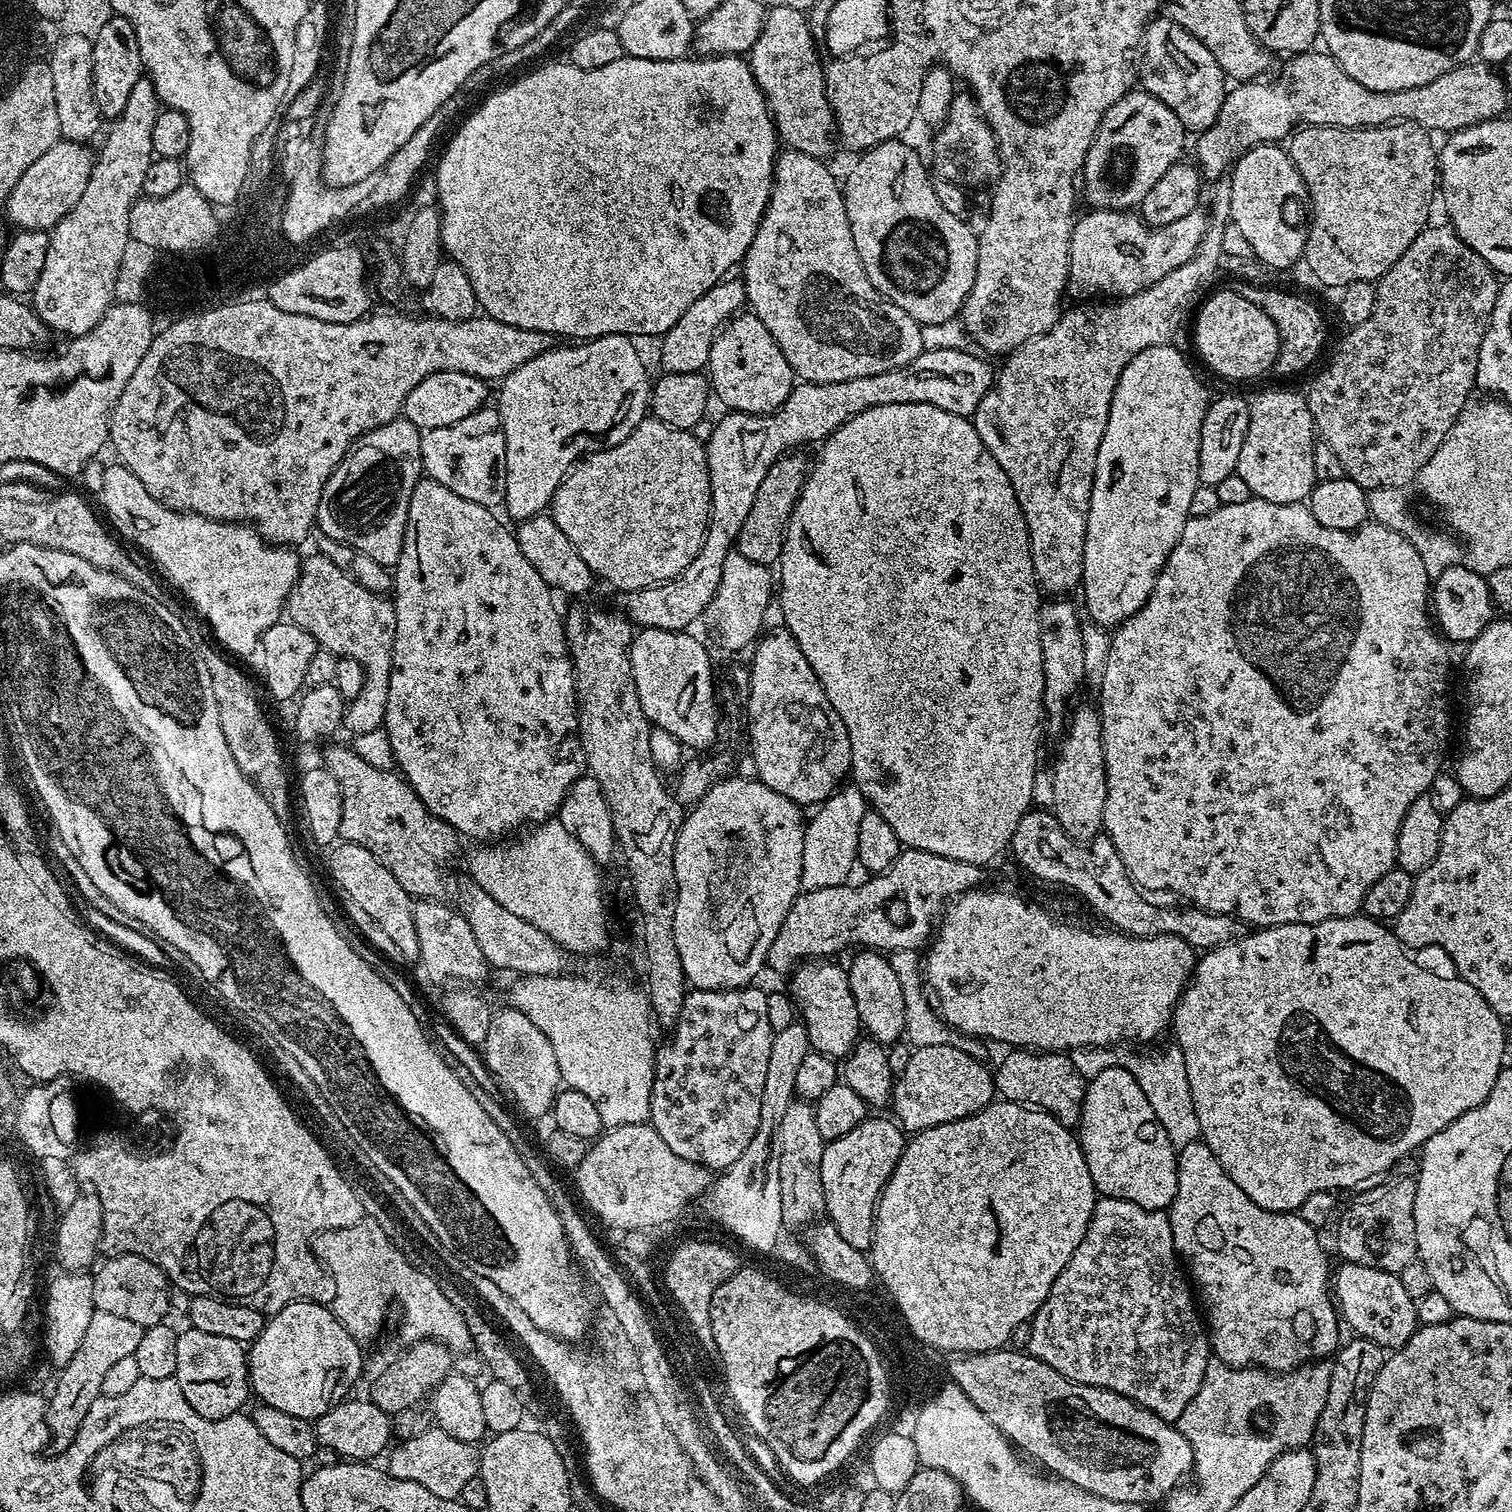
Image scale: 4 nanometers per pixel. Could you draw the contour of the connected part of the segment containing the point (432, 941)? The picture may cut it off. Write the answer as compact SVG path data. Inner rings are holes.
M420 898L412 905L414 914L414 930L418 933L419 967L424 967L428 976L436 980L461 980L464 986L476 986L490 973L490 965L484 961L482 950L478 950L478 942L474 939L474 930L470 930L470 922L455 907L447 908L436 898Z

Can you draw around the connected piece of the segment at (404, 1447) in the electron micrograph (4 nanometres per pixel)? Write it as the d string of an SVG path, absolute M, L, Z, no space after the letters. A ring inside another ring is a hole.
M429 1426L422 1434L418 1434L418 1438L399 1441L395 1446L396 1449L393 1447L387 1453L388 1475L402 1478L402 1482L418 1482L418 1486L430 1490L430 1494L438 1494L438 1498L457 1499L462 1494L462 1489L466 1487L466 1482L480 1475L481 1449L470 1442L453 1438L441 1428Z

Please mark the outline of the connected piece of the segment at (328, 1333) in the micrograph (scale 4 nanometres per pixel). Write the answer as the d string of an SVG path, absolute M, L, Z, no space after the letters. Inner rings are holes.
M296 1300L281 1312L271 1313L265 1326L251 1341L248 1354L248 1383L251 1395L274 1410L282 1410L294 1418L306 1418L315 1422L326 1410L330 1410L349 1395L352 1383L360 1376L361 1345L340 1325L331 1307L314 1300Z

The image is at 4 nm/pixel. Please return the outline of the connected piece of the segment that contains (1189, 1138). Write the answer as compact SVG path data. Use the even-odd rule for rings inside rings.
M1168 1042L1165 1048L1156 1048L1153 1052L1120 1052L1119 1047L1107 1048L1073 1048L1070 1055L1074 1062L1074 1070L1082 1074L1085 1081L1098 1078L1098 1074L1107 1068L1117 1066L1125 1068L1142 1086L1142 1094L1146 1094L1146 1102L1154 1109L1154 1118L1162 1122L1162 1130L1166 1130L1166 1138L1174 1146L1183 1146L1200 1139L1198 1114L1194 1114L1194 1098L1190 1094L1190 1082L1186 1078L1186 1058L1182 1058L1182 1050L1176 1043Z

